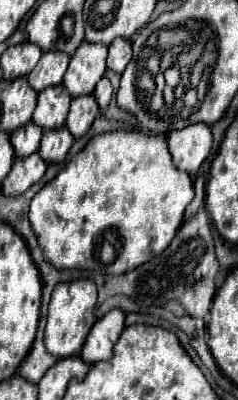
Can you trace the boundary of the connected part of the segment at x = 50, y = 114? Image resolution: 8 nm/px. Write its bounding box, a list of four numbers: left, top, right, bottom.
[33,85,71,131]

